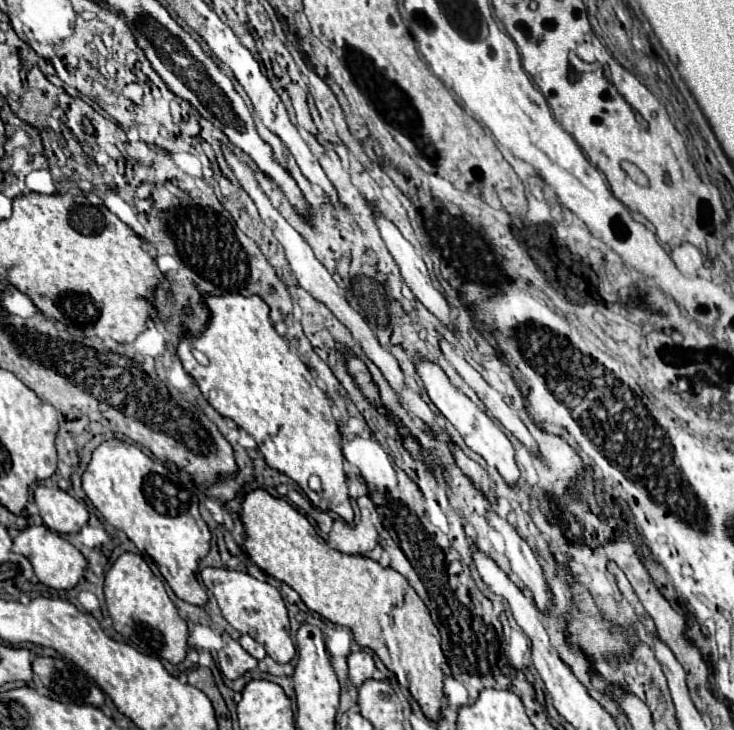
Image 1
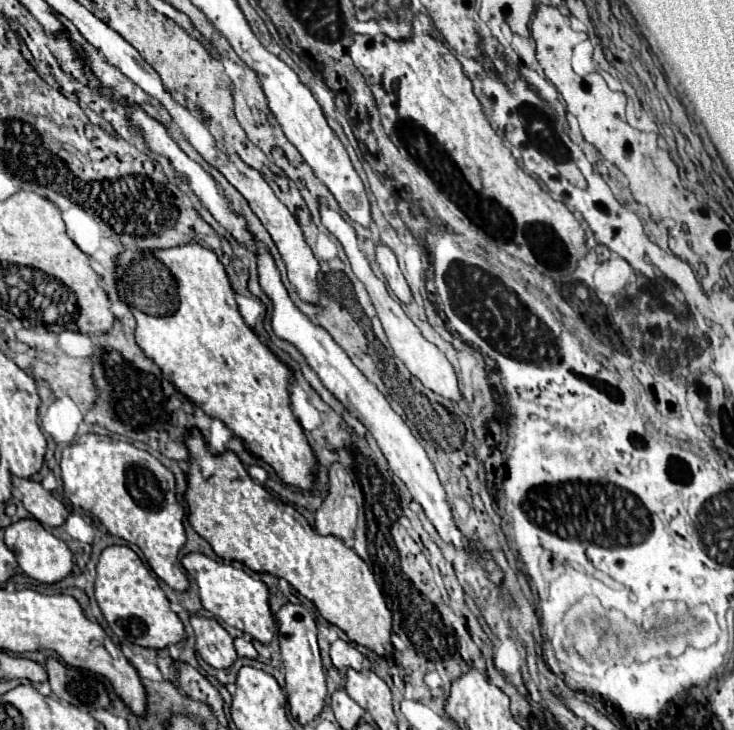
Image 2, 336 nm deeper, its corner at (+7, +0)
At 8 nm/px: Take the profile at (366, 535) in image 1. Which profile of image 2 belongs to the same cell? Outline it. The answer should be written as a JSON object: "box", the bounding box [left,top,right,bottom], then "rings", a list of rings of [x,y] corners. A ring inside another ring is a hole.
{"box":[314,463,360,541],"rings":[[[340,463],[330,465],[328,495],[322,501],[322,507],[316,511],[314,523],[320,535],[336,535],[344,541],[354,537],[359,512],[355,487],[360,488],[360,485],[356,484],[352,475],[348,477]]]}

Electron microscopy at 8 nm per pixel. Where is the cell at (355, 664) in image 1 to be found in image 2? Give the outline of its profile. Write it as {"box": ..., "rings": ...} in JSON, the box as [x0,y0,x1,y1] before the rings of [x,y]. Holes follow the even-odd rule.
{"box":[330,639,364,673],"rings":[[[338,639],[338,641],[332,643],[332,647],[330,647],[330,657],[332,657],[334,667],[336,667],[340,673],[344,673],[346,669],[356,669],[356,671],[360,671],[360,669],[364,667],[364,655],[362,655],[356,647],[352,647],[350,643],[346,643],[346,641],[342,641],[342,639]]]}

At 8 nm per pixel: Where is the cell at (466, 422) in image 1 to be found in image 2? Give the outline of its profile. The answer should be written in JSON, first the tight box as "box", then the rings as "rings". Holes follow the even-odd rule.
{"box":[320,207,462,401],"rings":[[[320,207],[320,213],[322,213],[322,223],[326,225],[326,229],[342,243],[350,263],[352,263],[352,271],[356,273],[356,277],[366,285],[370,297],[372,297],[372,303],[376,307],[376,313],[378,313],[378,319],[382,321],[382,327],[386,331],[386,337],[396,353],[396,357],[408,367],[408,371],[420,379],[420,383],[428,389],[432,389],[434,393],[450,399],[450,401],[460,401],[462,399],[462,393],[460,393],[460,387],[458,387],[458,377],[456,377],[456,371],[452,369],[452,365],[448,363],[448,359],[436,349],[436,345],[432,345],[430,341],[426,341],[422,337],[422,333],[418,331],[418,327],[410,321],[410,317],[404,313],[404,309],[400,307],[400,301],[398,299],[392,299],[386,291],[386,285],[372,273],[368,261],[364,259],[364,255],[360,253],[358,249],[358,241],[356,241],[356,233],[352,229],[350,223],[346,223],[340,213],[328,209],[328,207]]]}

